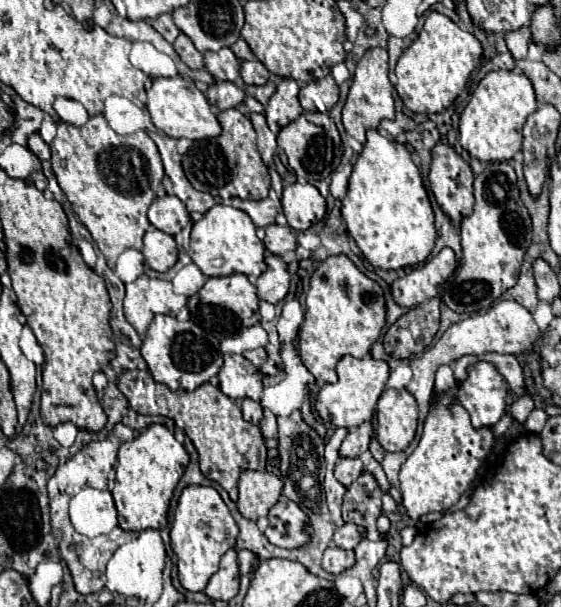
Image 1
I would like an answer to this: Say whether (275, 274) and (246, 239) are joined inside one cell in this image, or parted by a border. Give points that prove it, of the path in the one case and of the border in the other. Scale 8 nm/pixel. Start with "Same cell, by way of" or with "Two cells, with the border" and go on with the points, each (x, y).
Two cells, with the border (254, 283), (255, 280), (258, 280), (258, 277), (262, 275), (262, 273), (267, 269), (266, 262), (264, 261), (265, 250)

